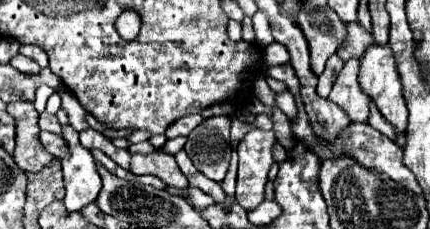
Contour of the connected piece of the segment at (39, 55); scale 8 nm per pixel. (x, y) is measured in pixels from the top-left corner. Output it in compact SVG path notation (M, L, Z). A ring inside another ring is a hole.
M21 45L19 53L35 59L35 61L39 63L39 67L45 67L45 65L47 65L47 55L45 55L45 51L43 51L41 47L37 47L37 45Z

